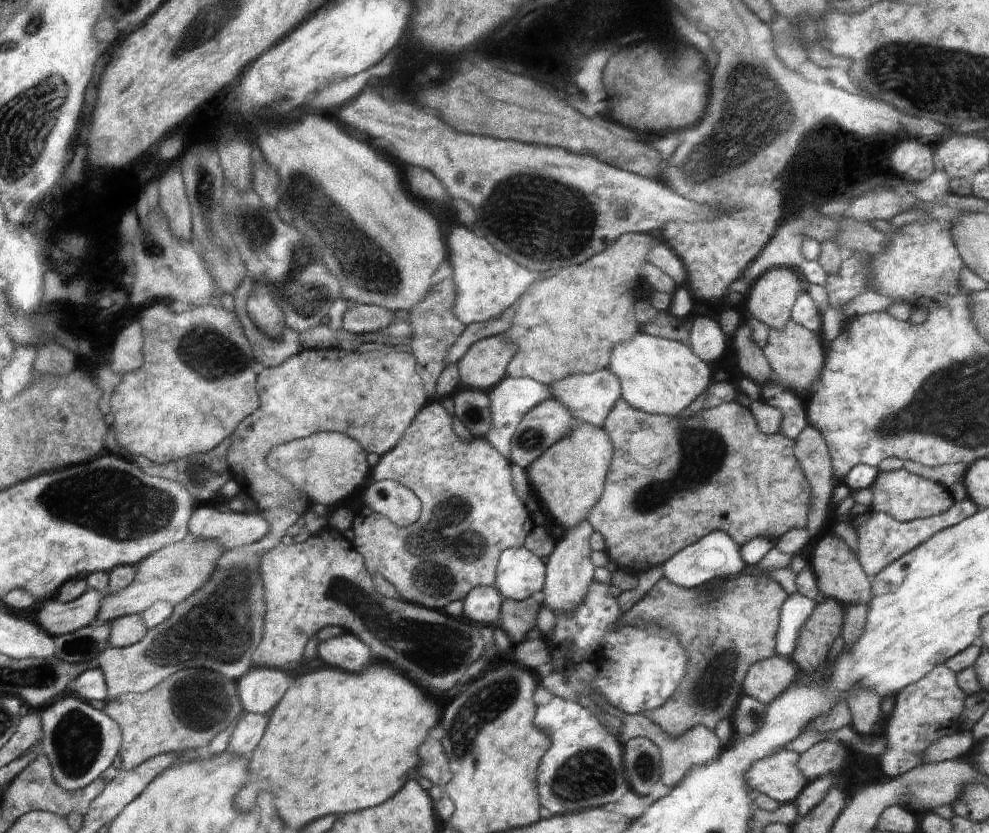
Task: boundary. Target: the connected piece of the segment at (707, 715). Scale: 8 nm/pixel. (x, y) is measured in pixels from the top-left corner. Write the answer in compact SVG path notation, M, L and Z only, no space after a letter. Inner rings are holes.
M751 574L728 578L724 581L724 592L720 600L706 602L710 590L686 589L670 580L661 580L647 596L622 613L617 623L618 627L656 624L662 630L674 630L682 646L690 650L690 674L686 674L686 682L660 708L643 714L668 732L670 738L678 738L698 724L718 730L726 718L734 718L738 702L747 695L742 686L749 670L754 664L778 655L781 606L789 594L770 576Z

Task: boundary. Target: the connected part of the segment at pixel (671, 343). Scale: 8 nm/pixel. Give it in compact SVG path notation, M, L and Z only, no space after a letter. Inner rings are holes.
M636 334L624 342L618 342L610 350L609 365L606 366L612 376L620 382L620 396L638 410L655 415L679 416L683 414L712 382L712 372L698 358L697 353L682 341L668 340L649 334Z

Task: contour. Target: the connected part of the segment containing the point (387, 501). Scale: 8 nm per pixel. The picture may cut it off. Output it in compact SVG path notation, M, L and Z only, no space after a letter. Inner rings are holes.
M390 478L370 482L363 492L367 511L385 515L399 527L414 524L420 514L420 500L406 486Z

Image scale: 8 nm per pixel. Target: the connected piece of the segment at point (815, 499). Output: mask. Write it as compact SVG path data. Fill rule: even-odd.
M809 424L804 430L802 430L800 436L795 440L794 456L796 460L800 462L800 466L805 474L805 477L810 483L810 490L812 496L810 496L810 512L808 512L808 518L806 522L806 532L811 538L816 538L824 530L822 524L828 513L826 512L828 506L832 505L832 491L836 486L834 479L833 468L831 464L831 456L828 446L824 437Z

